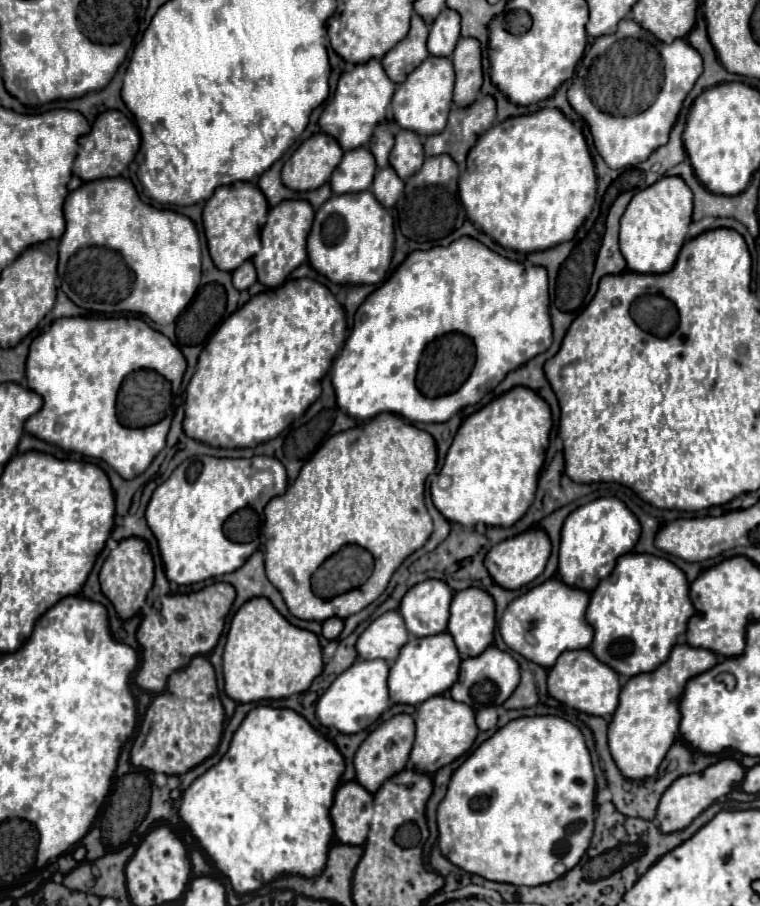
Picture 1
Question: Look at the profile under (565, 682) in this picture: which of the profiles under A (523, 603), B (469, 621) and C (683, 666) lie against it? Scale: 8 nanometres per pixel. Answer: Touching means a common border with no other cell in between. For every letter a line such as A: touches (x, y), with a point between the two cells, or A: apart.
A: touches (563, 652)
B: apart
C: touches (618, 701)

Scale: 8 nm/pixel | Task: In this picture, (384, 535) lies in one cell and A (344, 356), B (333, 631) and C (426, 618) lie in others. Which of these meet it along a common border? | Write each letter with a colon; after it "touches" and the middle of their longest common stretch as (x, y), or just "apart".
A: touches (394, 414)
B: touches (332, 617)
C: apart

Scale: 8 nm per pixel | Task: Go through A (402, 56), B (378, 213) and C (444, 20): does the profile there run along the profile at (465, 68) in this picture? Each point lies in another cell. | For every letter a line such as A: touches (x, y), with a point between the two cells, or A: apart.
A: apart
B: apart
C: touches (455, 46)

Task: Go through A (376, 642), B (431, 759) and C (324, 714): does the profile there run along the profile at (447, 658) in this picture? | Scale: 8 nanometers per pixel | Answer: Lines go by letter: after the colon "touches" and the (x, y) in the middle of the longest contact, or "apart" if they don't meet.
A: touches (400, 649)
B: touches (432, 697)
C: touches (387, 684)

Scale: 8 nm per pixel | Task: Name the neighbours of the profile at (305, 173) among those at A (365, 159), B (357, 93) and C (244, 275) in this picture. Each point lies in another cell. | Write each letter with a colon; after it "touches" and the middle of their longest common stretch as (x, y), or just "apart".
A: touches (336, 166)
B: touches (333, 137)
C: apart

